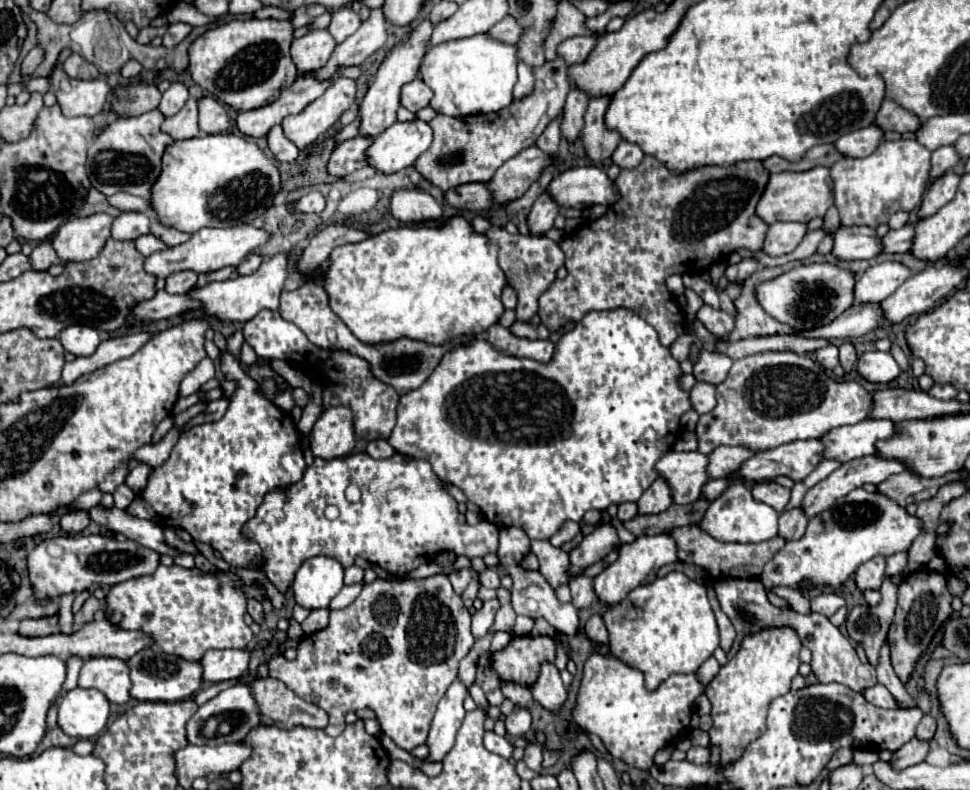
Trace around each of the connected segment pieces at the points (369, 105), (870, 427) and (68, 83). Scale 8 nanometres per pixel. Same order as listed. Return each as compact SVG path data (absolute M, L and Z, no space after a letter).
M423 20L405 42L397 44L391 54L385 58L385 62L381 64L381 68L377 70L365 98L361 100L361 124L359 124L359 134L373 138L379 136L381 132L385 132L393 122L395 122L395 112L399 108L399 94L401 94L401 86L405 82L411 82L421 68L421 58L425 54L425 50L429 48L429 34L433 32L433 24L429 20Z
M863 420L853 426L839 426L819 438L825 446L821 458L847 462L865 454L875 454L877 440L889 440L895 434L895 422Z
M63 68L53 72L53 92L65 116L97 116L107 102L109 90L103 80L75 80Z

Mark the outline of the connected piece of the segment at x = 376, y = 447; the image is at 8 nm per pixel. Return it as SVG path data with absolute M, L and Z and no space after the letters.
M373 440L373 442L369 442L369 446L367 446L367 454L369 454L371 458L379 460L379 458L389 458L389 456L393 456L395 450L391 448L391 444L389 444L387 440Z

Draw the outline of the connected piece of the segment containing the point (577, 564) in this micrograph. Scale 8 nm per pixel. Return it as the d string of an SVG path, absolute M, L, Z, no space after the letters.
M599 526L591 534L583 538L583 542L569 552L569 574L571 576L581 576L583 570L613 550L613 546L619 546L619 538L613 526Z

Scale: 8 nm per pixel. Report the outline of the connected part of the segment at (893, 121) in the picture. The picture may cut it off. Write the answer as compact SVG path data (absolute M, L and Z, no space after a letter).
M883 100L881 108L877 110L875 120L873 120L873 124L877 128L881 128L881 130L895 130L899 134L915 132L921 126L921 122L923 122L921 118L917 118L915 114L903 110L901 106L897 106L891 100Z

